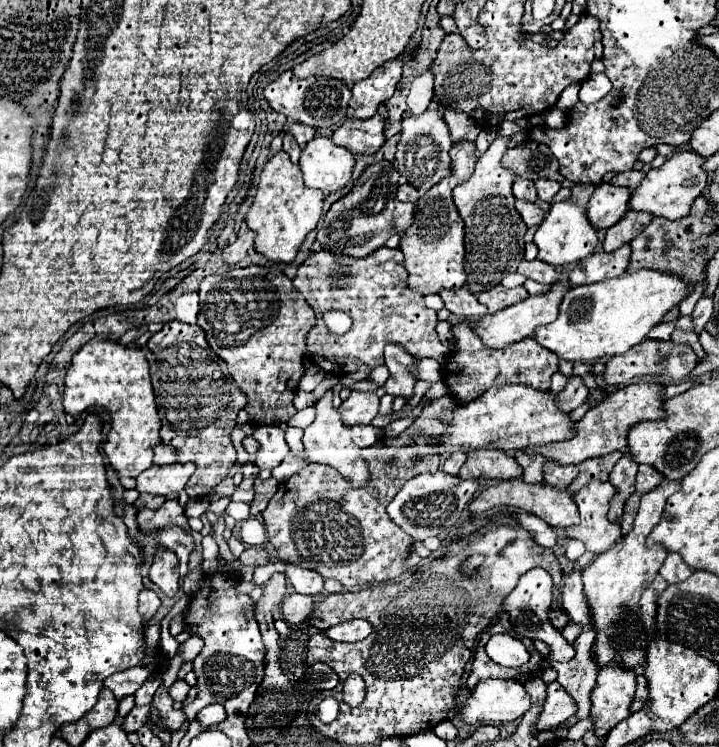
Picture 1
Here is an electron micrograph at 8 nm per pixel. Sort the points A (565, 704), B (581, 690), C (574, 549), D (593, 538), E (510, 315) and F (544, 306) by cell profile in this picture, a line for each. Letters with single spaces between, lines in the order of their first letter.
A
B
C
D
E F

